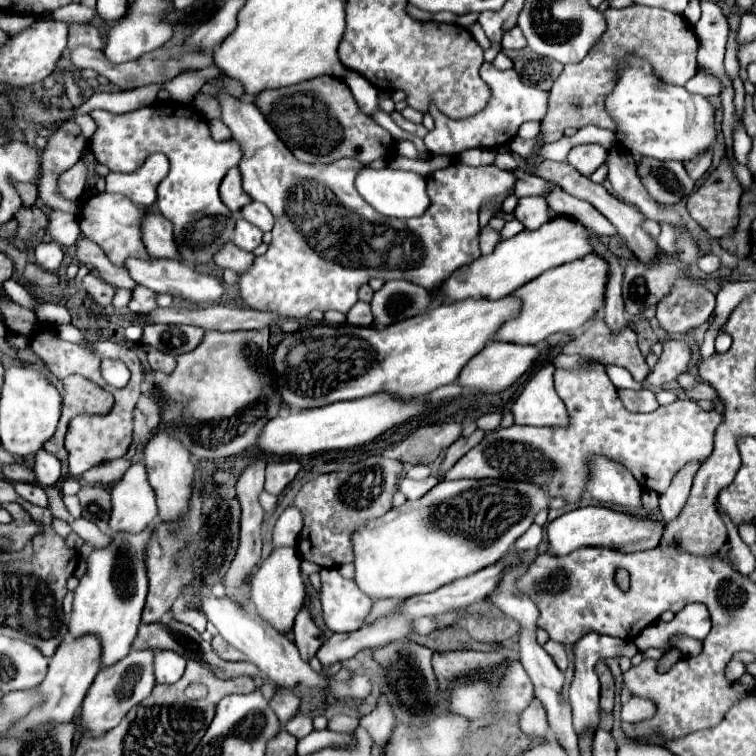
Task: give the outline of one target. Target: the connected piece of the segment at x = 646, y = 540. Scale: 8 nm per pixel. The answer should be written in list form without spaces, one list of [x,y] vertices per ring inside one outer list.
[[[586,506],[586,508],[576,508],[572,512],[562,514],[554,522],[550,522],[546,530],[548,530],[548,542],[550,542],[548,552],[552,556],[564,556],[582,546],[608,546],[612,550],[636,552],[636,550],[648,550],[660,544],[664,522],[654,520],[650,516],[640,518],[634,514],[616,512],[604,506]]]

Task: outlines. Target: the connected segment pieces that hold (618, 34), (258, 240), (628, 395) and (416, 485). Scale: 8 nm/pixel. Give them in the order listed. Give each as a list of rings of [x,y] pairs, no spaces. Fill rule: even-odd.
[[[632,4],[622,10],[608,8],[604,12],[606,32],[600,36],[596,46],[586,54],[586,58],[578,64],[564,66],[564,72],[556,78],[550,90],[548,114],[542,120],[542,134],[546,142],[556,142],[564,136],[566,128],[582,128],[594,124],[598,128],[616,130],[612,116],[606,112],[606,98],[616,84],[616,62],[624,54],[640,54],[640,58],[648,60],[654,66],[654,74],[674,86],[684,86],[696,72],[696,34],[692,24],[684,20],[684,16],[662,10]]]
[[[238,218],[236,228],[234,228],[234,238],[232,238],[232,242],[234,242],[236,246],[240,246],[242,250],[252,252],[254,248],[258,248],[258,246],[262,244],[262,232],[260,232],[256,226],[252,226],[250,222],[246,222],[244,218]]]
[[[618,390],[618,398],[630,412],[654,412],[658,408],[656,394],[652,390]]]
[[[428,476],[424,480],[410,480],[410,478],[404,478],[400,480],[400,486],[398,490],[408,498],[408,500],[418,500],[422,498],[428,490],[432,490],[432,486],[438,484],[438,478],[436,476]]]

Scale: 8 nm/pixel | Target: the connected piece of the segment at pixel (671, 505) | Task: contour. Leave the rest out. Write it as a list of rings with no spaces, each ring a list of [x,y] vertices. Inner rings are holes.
[[[688,462],[672,478],[672,484],[668,486],[668,490],[660,496],[660,512],[664,516],[664,522],[670,522],[670,520],[674,520],[680,514],[680,510],[686,504],[686,498],[690,494],[692,480],[694,480],[698,468],[700,468],[700,462]]]

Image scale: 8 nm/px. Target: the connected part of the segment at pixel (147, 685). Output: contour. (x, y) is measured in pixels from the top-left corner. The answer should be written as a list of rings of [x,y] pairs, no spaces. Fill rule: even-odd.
[[[132,650],[126,658],[116,662],[116,666],[102,668],[98,672],[98,676],[96,676],[94,684],[90,686],[90,690],[84,698],[84,704],[82,704],[80,722],[82,722],[84,734],[98,738],[100,734],[114,728],[128,714],[128,710],[132,706],[136,706],[144,698],[148,698],[148,694],[152,692],[152,688],[156,684],[156,676],[152,670],[152,656],[154,656],[154,650]]]

